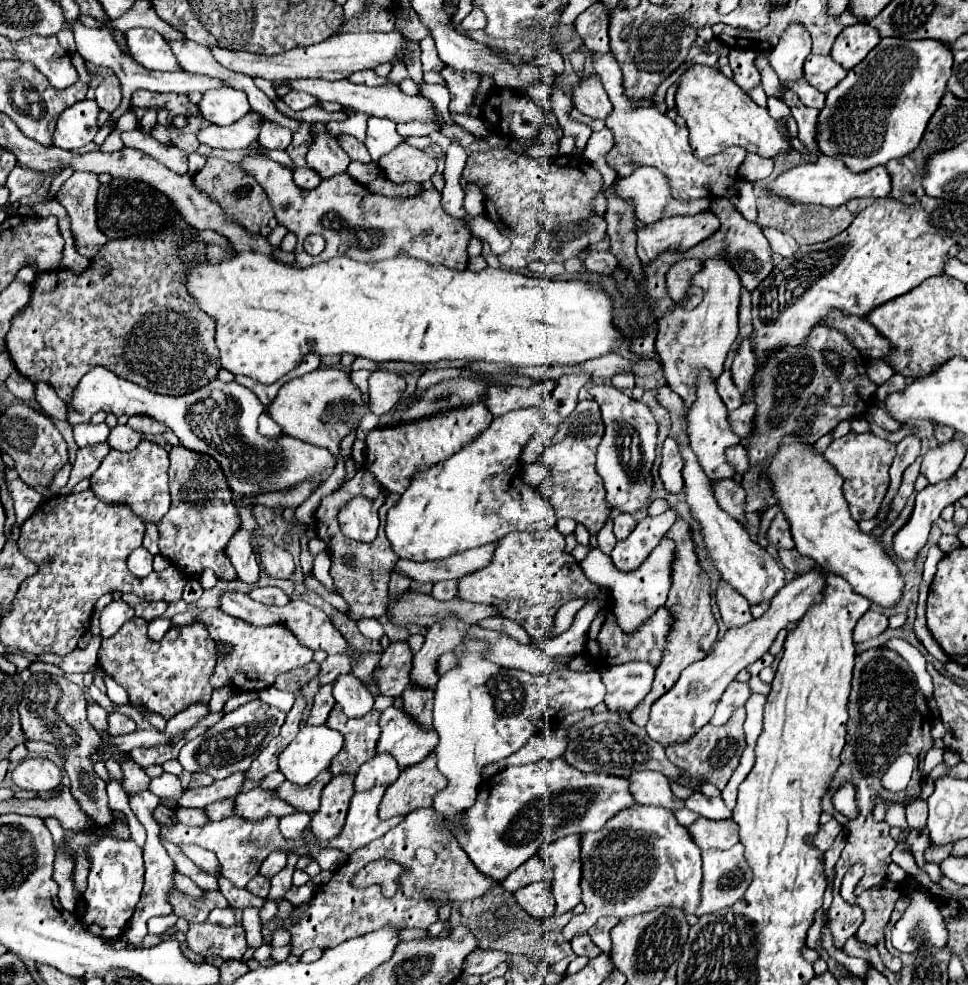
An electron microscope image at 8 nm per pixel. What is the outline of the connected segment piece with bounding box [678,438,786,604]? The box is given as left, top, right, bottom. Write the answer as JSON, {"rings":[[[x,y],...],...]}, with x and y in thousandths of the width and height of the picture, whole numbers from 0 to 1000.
{"rings":[[[700,447],[700,457],[707,467],[705,485],[707,485],[707,499],[709,499],[709,512],[713,516],[713,524],[721,530],[723,542],[727,548],[727,558],[731,560],[736,573],[742,577],[744,585],[762,599],[775,613],[783,613],[785,609],[795,609],[802,605],[802,601],[812,593],[810,577],[806,571],[802,571],[791,558],[787,558],[781,550],[775,548],[773,540],[764,530],[760,530],[754,522],[744,518],[744,514],[738,508],[736,491],[729,485],[725,473],[721,471],[719,461],[715,459],[713,451],[709,447]]]}

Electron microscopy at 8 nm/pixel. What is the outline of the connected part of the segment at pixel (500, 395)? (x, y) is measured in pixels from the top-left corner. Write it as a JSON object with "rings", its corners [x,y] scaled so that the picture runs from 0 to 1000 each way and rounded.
{"rings":[[[563,385],[562,388],[558,388],[550,394],[537,394],[537,392],[506,394],[506,398],[502,402],[502,414],[508,420],[508,424],[514,424],[514,422],[523,420],[525,416],[558,412],[569,402],[573,393],[573,386]]]}

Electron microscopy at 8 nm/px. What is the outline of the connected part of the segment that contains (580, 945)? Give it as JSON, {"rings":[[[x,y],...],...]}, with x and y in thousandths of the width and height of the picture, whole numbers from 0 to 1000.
{"rings":[[[607,948],[605,950],[595,950],[589,958],[591,958],[591,964],[595,966],[595,971],[607,971],[607,973],[620,971],[620,964],[612,958]]]}

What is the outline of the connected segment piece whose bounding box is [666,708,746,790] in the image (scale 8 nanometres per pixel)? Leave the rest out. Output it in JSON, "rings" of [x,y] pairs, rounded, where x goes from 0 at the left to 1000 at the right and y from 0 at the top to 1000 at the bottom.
{"rings":[[[762,719],[762,721],[758,721],[756,729],[748,737],[744,737],[744,739],[740,739],[740,737],[727,737],[727,741],[723,741],[719,747],[715,747],[713,755],[700,755],[696,759],[690,757],[688,770],[694,776],[698,776],[700,780],[705,780],[711,786],[711,790],[715,790],[715,792],[705,794],[707,798],[721,800],[723,798],[721,796],[723,788],[729,788],[731,794],[736,794],[744,802],[750,798],[750,794],[754,792],[756,784],[760,782],[760,778],[764,774],[764,765],[767,765],[767,761],[771,757],[771,753],[769,753],[769,741],[767,741],[769,729],[771,729],[771,721]]]}

